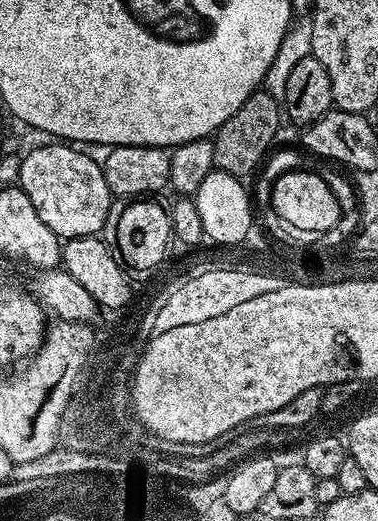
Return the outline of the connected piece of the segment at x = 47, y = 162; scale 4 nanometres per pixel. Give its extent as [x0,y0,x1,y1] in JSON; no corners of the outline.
[17,144,112,240]

